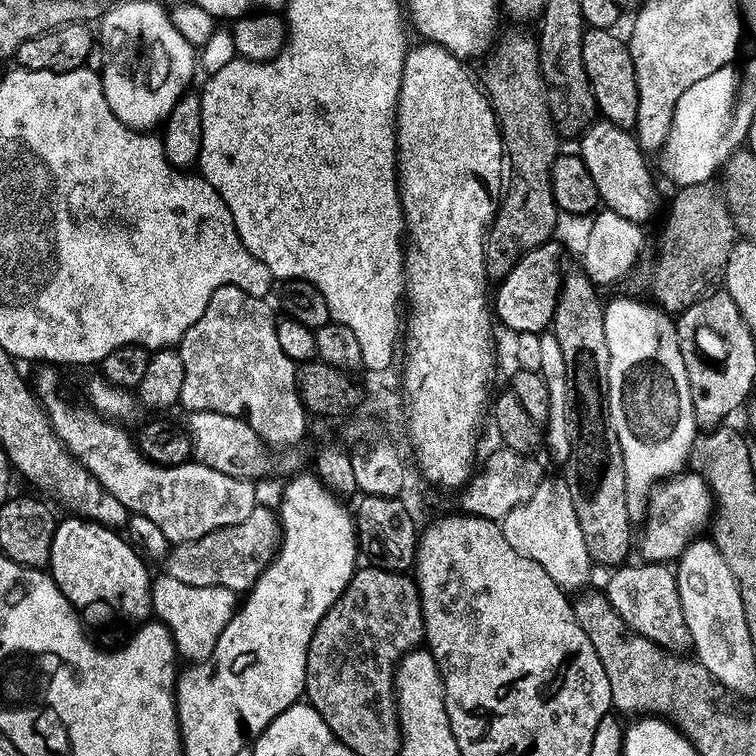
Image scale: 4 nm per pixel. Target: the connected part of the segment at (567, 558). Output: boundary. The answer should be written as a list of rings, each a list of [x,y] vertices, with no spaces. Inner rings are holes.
[[[541,479],[530,503],[514,507],[500,525],[506,542],[523,556],[534,558],[534,562],[554,578],[557,586],[565,590],[585,587],[583,584],[594,569],[594,561],[588,552],[586,538],[582,538],[582,526],[578,526],[578,514],[574,510],[574,498],[570,498],[567,479]]]

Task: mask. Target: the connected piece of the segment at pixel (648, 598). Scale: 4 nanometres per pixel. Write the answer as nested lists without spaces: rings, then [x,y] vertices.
[[[639,562],[640,564],[625,563],[617,567],[616,572],[608,580],[606,595],[610,606],[614,611],[628,623],[628,627],[633,628],[638,634],[650,638],[659,648],[666,648],[673,654],[684,654],[692,648],[690,630],[686,626],[686,618],[682,614],[682,602],[678,594],[675,571],[667,563]]]

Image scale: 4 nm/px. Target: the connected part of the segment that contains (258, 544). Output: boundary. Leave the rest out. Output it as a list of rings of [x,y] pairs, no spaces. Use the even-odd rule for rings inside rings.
[[[258,504],[250,510],[249,517],[244,518],[240,523],[235,523],[234,526],[220,527],[218,530],[211,531],[210,534],[203,535],[202,538],[175,543],[165,557],[164,570],[168,576],[188,586],[222,586],[231,592],[244,594],[253,587],[260,573],[268,567],[269,561],[279,549],[281,540],[282,533],[277,513],[264,504]]]

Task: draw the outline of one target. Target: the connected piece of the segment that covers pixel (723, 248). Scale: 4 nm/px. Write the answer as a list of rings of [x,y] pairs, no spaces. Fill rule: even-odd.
[[[685,184],[677,191],[680,193],[672,200],[668,225],[661,230],[656,245],[639,257],[630,272],[631,291],[669,314],[686,311],[721,283],[730,250],[737,243],[738,233],[723,191],[714,185]]]

